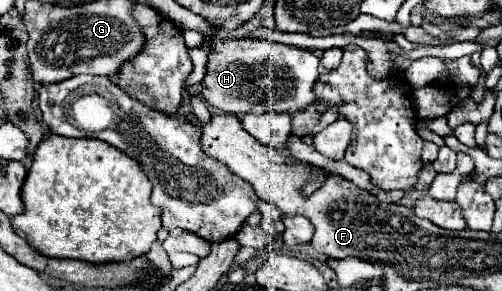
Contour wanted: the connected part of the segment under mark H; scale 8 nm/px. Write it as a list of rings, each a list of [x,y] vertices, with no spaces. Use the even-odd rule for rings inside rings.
[[[229,37],[211,39],[205,77],[201,81],[203,99],[227,115],[247,113],[297,113],[315,101],[313,85],[319,77],[319,59],[309,49],[281,45],[269,39]]]

